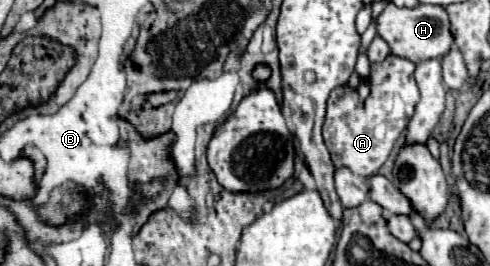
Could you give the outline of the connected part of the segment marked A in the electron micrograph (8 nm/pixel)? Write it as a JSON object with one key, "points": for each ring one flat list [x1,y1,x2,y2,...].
{"points":[[389,54,383,62,371,64,371,94,365,104,359,102,357,90,349,88,347,84,331,92,327,102,327,118,323,124,323,138,335,168,347,166,363,178,377,174,377,170,391,154,397,138,407,128,415,104,419,102,419,88,415,84,413,72,415,64,411,60]]}

